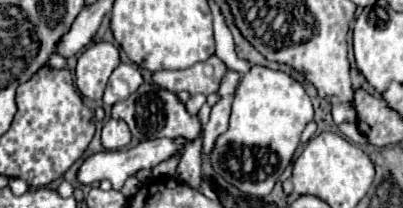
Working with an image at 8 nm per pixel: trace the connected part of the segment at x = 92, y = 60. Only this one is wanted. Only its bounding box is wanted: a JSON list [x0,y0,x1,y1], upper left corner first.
[76,43,120,101]

